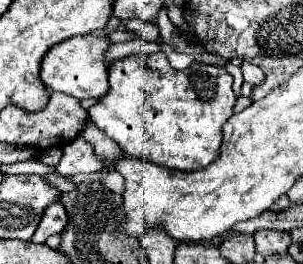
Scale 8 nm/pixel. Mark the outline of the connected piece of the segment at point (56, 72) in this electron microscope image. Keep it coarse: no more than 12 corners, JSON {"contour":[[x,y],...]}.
{"contour":[[82,35],[54,45],[40,75],[48,91],[104,97],[110,41]]}

